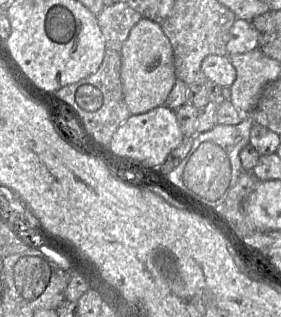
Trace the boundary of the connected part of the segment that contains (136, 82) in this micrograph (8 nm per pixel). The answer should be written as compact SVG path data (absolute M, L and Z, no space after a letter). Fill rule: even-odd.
M141 18L130 30L121 51L122 90L130 115L164 105L176 79L172 46L160 24Z

